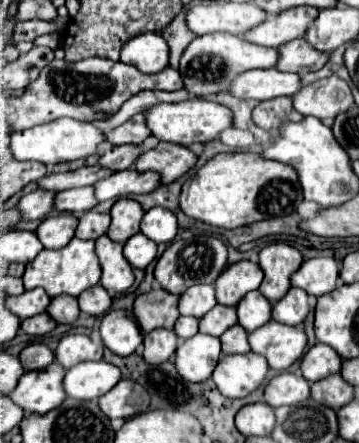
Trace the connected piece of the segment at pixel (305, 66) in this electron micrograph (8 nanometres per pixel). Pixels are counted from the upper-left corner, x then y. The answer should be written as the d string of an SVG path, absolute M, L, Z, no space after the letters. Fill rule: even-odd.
M297 38L279 46L279 54L281 58L277 68L281 72L295 72L295 74L307 74L319 70L329 60L327 52L311 48L311 44L305 38Z

